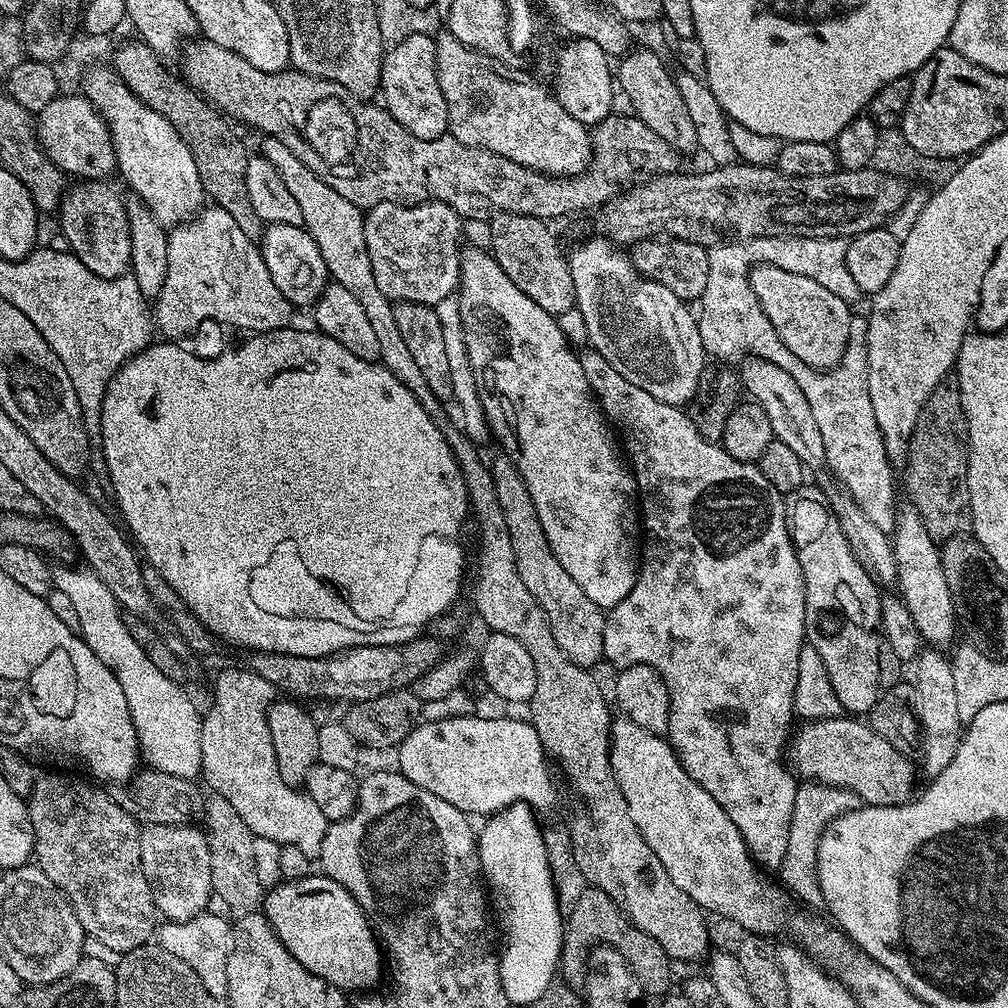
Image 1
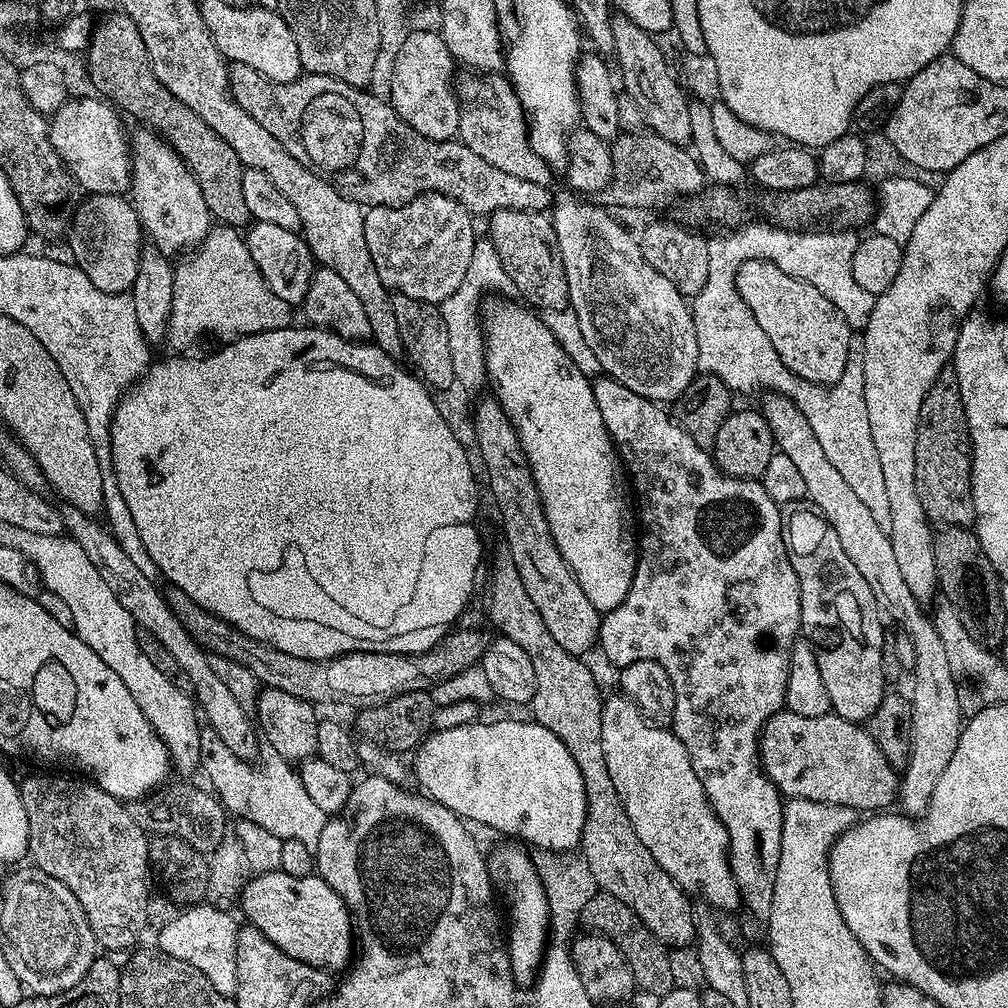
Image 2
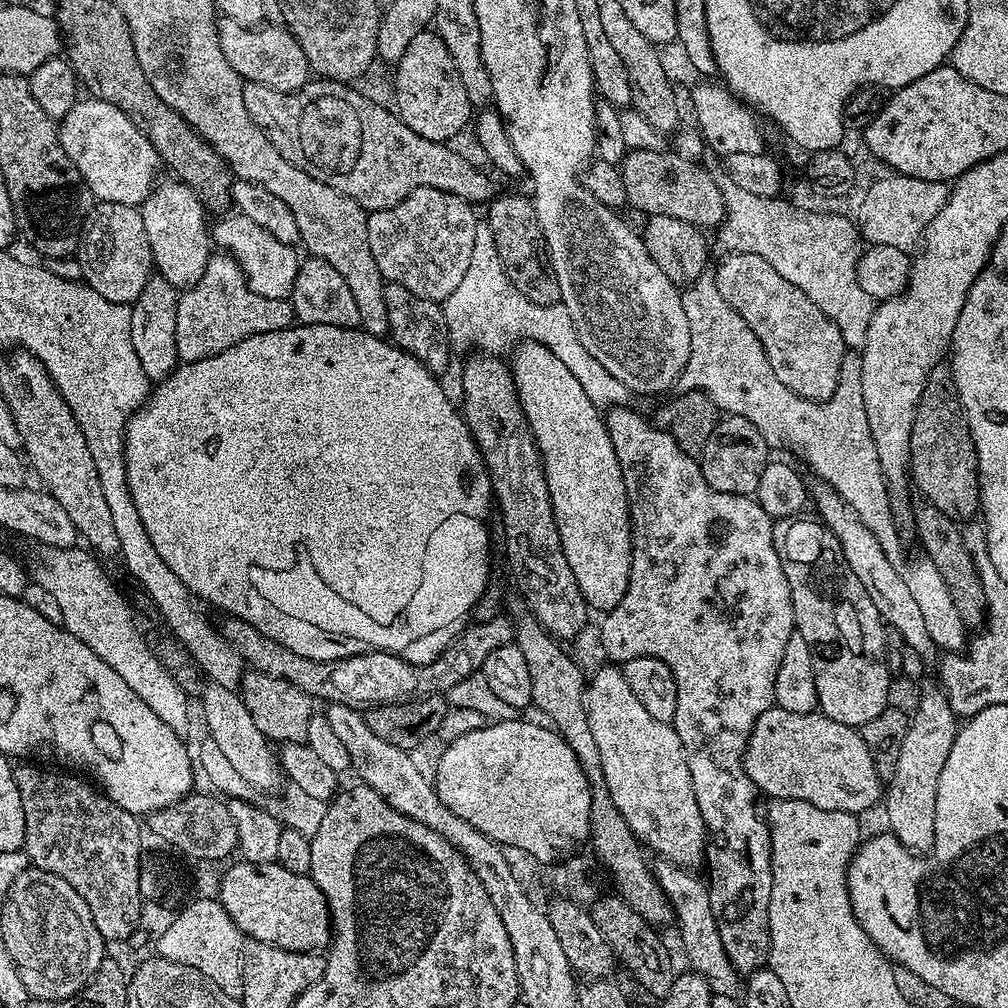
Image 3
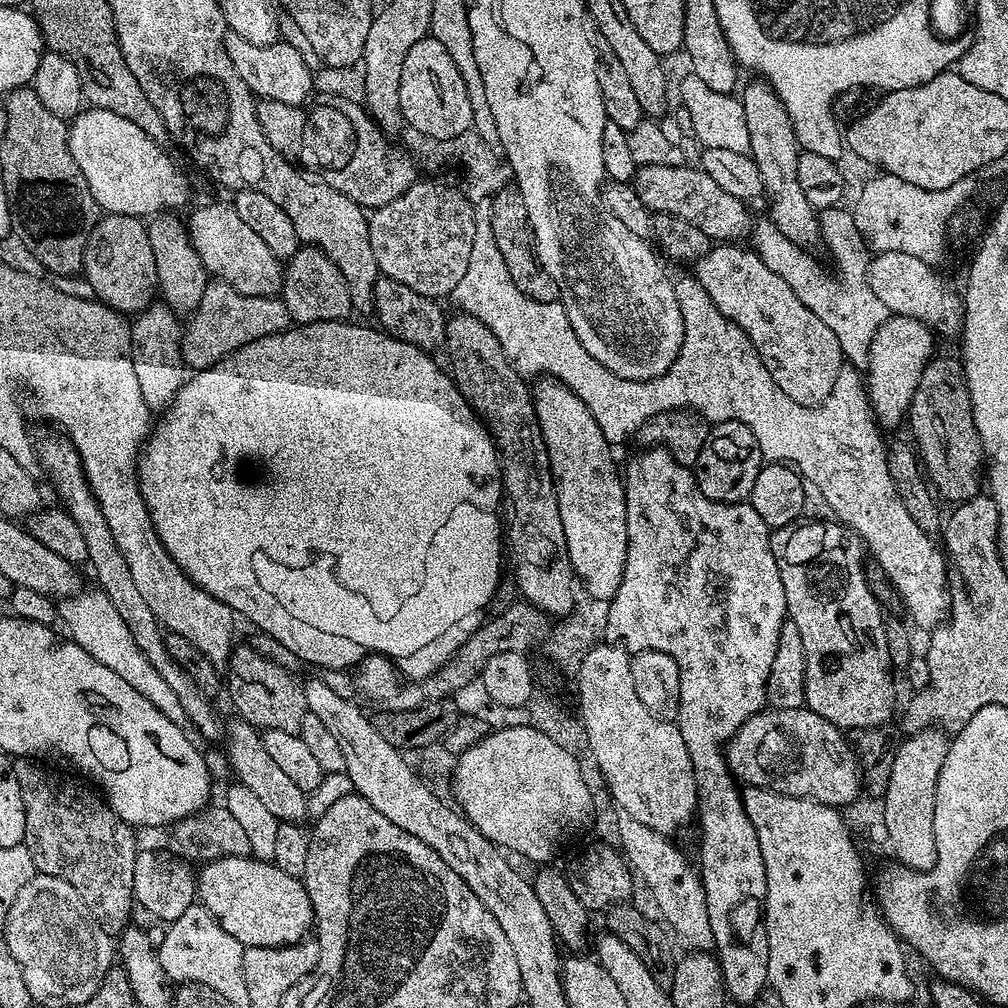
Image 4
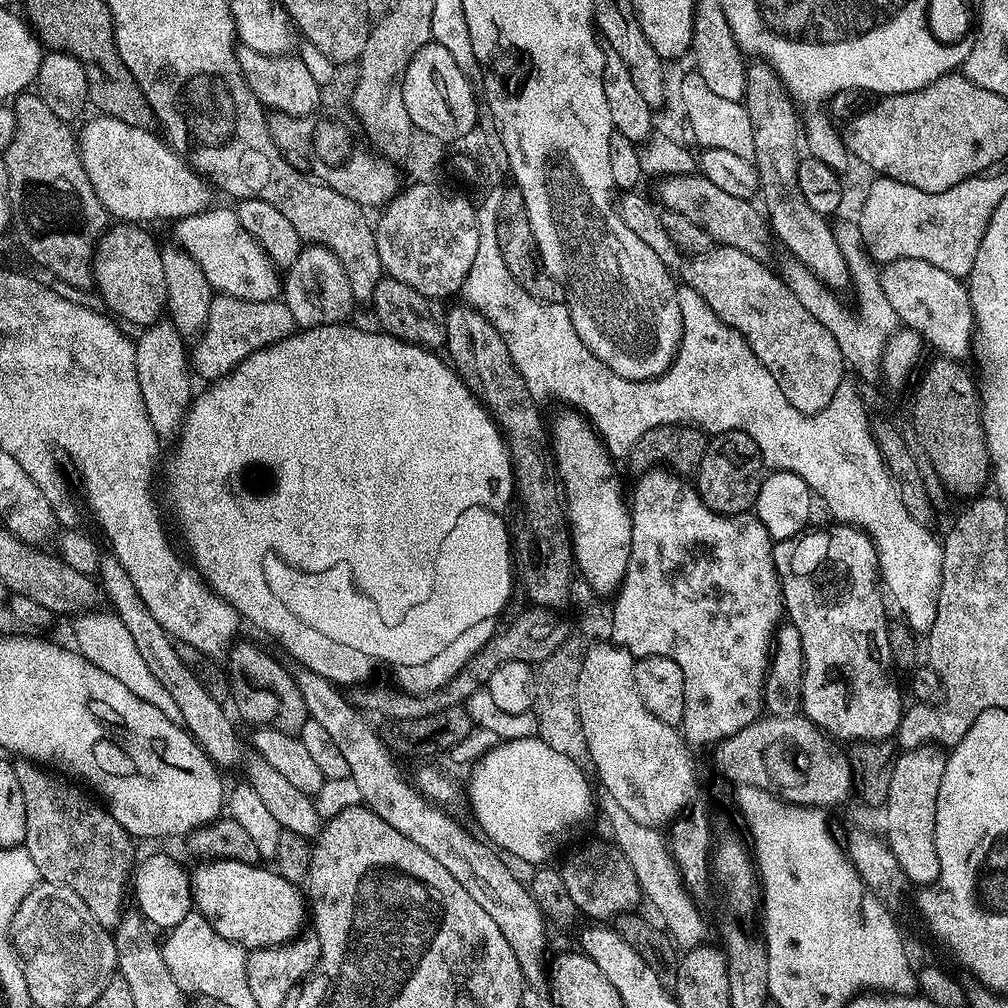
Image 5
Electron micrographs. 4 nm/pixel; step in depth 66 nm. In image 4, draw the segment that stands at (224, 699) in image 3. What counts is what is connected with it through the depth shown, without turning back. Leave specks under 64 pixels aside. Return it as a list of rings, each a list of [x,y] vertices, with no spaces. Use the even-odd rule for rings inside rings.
[[[233,718],[229,724],[227,721],[226,740],[227,736],[228,749],[226,749],[226,755],[228,767],[231,775],[235,777],[238,783],[249,788],[270,809],[270,814],[274,814],[276,820],[281,822],[303,821],[303,816],[308,812],[309,797],[301,788],[294,786],[294,781],[271,760],[258,729],[253,724],[247,724],[242,719]]]

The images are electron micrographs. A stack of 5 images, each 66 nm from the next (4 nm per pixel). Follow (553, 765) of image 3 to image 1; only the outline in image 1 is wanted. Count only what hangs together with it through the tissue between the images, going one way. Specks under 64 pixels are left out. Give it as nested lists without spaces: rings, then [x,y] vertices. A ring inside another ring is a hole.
[[[480,715],[417,723],[398,745],[398,771],[422,786],[422,790],[430,790],[430,794],[450,802],[450,806],[458,806],[465,814],[477,812],[481,818],[512,804],[529,804],[540,814],[554,807],[553,765],[534,726],[527,719],[499,720],[496,716]]]

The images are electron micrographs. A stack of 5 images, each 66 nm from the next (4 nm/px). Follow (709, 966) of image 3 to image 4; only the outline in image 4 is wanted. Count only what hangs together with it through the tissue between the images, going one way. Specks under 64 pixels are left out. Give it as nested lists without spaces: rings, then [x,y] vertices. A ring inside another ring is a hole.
[[[625,812],[618,816],[619,849],[633,873],[646,884],[657,910],[666,920],[665,925],[676,934],[687,951],[709,951],[714,945],[710,927],[705,890],[695,869],[690,868],[683,854],[671,839],[658,831],[643,826]]]

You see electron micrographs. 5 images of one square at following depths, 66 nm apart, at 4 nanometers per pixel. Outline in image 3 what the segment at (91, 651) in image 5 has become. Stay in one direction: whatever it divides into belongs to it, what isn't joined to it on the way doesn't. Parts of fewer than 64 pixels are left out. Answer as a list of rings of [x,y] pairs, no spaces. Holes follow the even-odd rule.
[[[73,546],[70,548],[35,549],[32,564],[36,567],[34,582],[44,591],[54,594],[58,606],[62,609],[62,626],[74,638],[78,638],[106,666],[110,666],[170,726],[170,730],[184,734],[188,728],[188,704],[190,698],[174,682],[172,675],[164,669],[164,663],[152,652],[152,645],[140,637],[136,629],[136,620],[124,601],[124,596],[112,585],[110,577],[104,573],[105,565],[87,547]]]

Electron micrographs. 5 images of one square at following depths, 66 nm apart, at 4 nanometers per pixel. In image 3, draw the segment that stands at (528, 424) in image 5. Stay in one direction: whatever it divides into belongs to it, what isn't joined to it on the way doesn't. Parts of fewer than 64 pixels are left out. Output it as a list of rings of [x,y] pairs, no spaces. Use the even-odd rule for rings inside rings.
[[[496,354],[472,355],[476,356],[470,357],[465,362],[464,373],[460,376],[460,388],[464,391],[462,415],[482,454],[484,463],[488,466],[494,504],[497,509],[500,507],[500,516],[504,519],[504,548],[508,551],[506,563],[512,570],[511,579],[520,587],[525,602],[532,607],[529,608],[531,615],[540,621],[541,626],[561,641],[571,641],[585,631],[584,623],[587,622],[588,616],[590,617],[590,609],[588,603],[582,598],[582,590],[578,590],[574,570],[570,570],[570,562],[566,562],[566,554],[562,550],[562,542],[550,502],[550,490],[546,486],[544,463],[532,437],[530,426],[526,422],[526,414],[520,405],[511,367],[505,361],[503,364],[496,357],[499,355]]]

